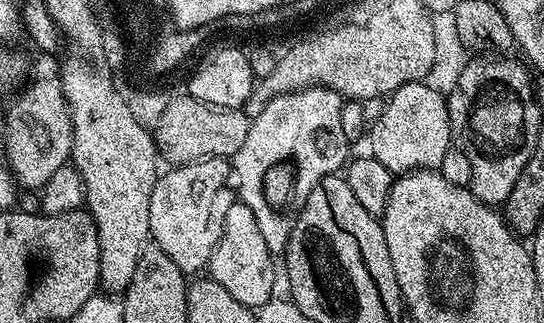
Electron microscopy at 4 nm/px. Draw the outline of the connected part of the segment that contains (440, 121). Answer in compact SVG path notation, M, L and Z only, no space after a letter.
M424 80L407 82L396 87L396 91L383 103L383 110L378 118L371 123L370 134L371 130L371 157L376 158L378 164L384 165L394 176L411 174L414 170L439 171L442 156L446 156L446 152L454 144L452 141L452 125L448 115L448 99L433 88L428 87Z

